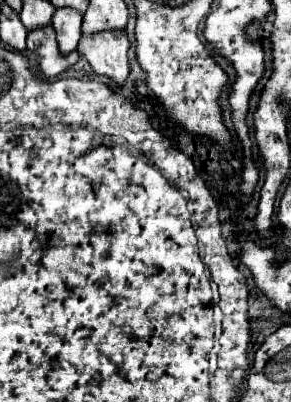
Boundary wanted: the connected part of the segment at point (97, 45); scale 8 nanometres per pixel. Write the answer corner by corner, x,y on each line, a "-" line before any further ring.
105,31
83,37
79,41
81,55
89,61
97,75
105,75
123,87
129,77
129,59
127,59
129,39
125,31

